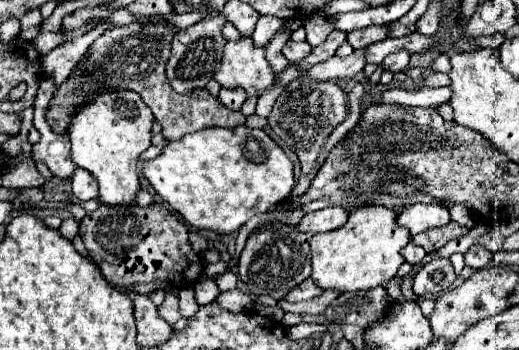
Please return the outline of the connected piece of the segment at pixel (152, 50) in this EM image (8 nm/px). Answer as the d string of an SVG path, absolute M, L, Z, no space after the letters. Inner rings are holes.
M130 23L124 27L112 27L104 31L86 51L86 55L74 65L70 77L56 89L52 101L46 109L46 121L54 133L66 135L68 121L72 113L104 91L134 91L152 109L156 121L162 125L162 135L166 141L176 141L186 133L194 133L206 127L240 127L246 117L240 111L232 111L210 95L206 87L198 87L190 93L176 93L168 85L166 63L172 49L172 29L160 23Z

